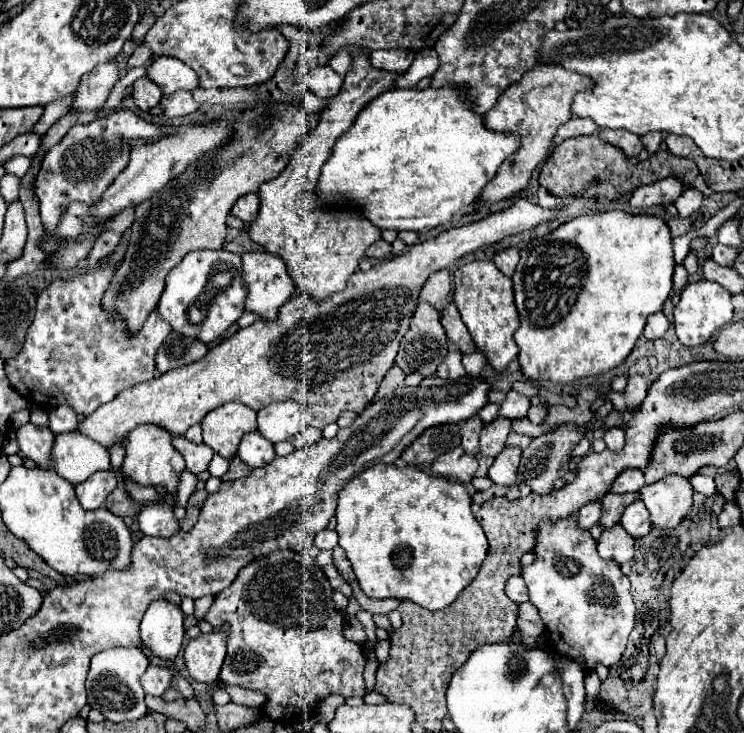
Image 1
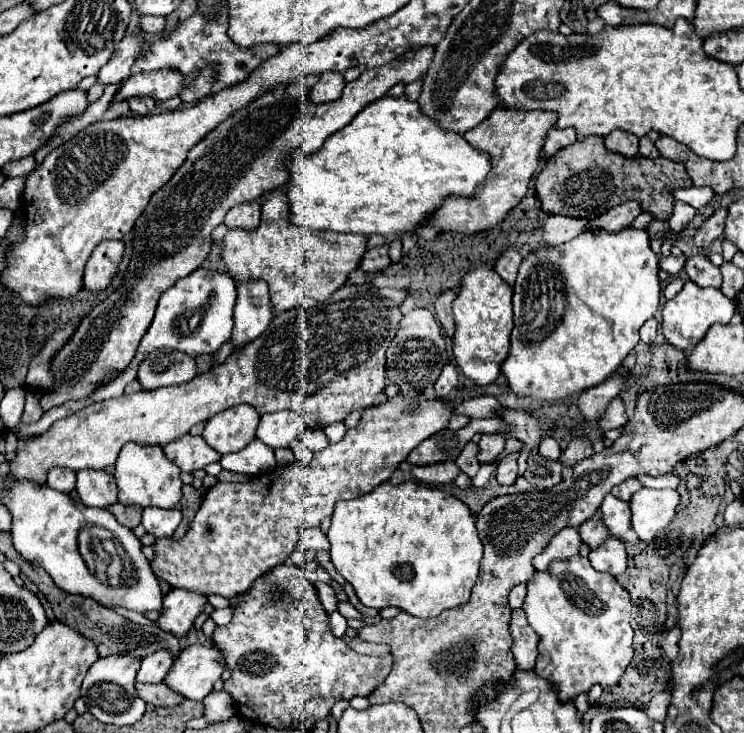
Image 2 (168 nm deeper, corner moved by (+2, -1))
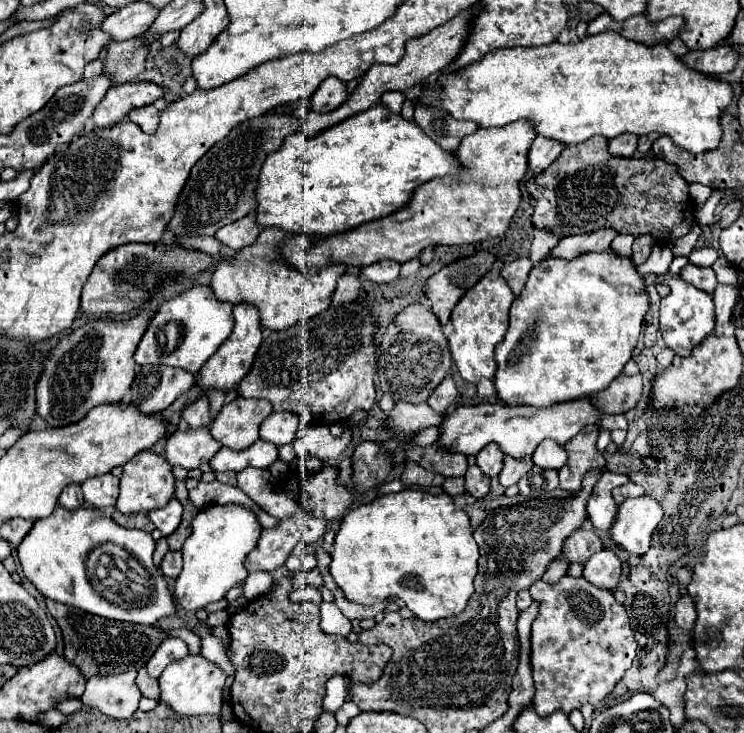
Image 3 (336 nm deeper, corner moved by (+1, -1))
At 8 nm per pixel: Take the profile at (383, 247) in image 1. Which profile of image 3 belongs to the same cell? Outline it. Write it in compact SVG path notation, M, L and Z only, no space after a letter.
M385 259L385 261L373 263L373 265L369 265L369 267L363 267L363 269L361 269L361 275L363 275L365 279L373 281L373 283L385 285L385 283L391 283L391 281L395 281L395 279L399 277L399 269L401 269L399 263Z

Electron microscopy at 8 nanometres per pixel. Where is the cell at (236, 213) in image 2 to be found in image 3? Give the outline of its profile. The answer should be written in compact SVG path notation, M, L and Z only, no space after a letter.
M249 213L247 217L221 227L215 233L215 239L225 247L229 247L231 251L239 251L247 245L253 245L259 233L261 233L261 227L255 223L255 213Z

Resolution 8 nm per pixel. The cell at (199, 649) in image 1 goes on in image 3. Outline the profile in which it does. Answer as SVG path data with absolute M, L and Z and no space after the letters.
M187 655L185 659L171 663L171 667L167 667L167 671L163 671L163 675L159 677L161 687L159 701L179 715L203 715L203 713L219 715L223 705L225 679L227 675L219 665L207 661L201 655Z

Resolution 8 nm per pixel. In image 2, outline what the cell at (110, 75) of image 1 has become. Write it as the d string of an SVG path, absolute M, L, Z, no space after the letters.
M126 35L118 47L114 49L114 55L110 57L110 63L98 71L98 83L100 85L110 85L110 83L120 83L130 77L130 67L138 57L138 51L142 49L142 39L140 37L130 37Z

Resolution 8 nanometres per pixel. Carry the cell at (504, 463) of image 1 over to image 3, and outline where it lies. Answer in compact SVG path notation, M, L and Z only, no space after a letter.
M505 457L505 467L503 471L499 473L499 483L503 487L511 487L511 485L517 485L517 481L527 475L527 471L533 467L533 461L531 457L523 457L523 459L513 459L513 457Z

